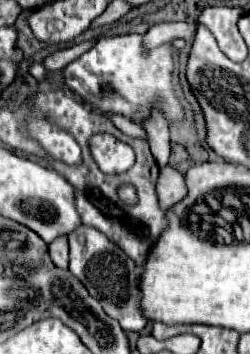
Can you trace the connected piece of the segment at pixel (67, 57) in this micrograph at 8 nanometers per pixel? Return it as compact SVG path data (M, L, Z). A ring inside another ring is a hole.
M86 40L82 44L76 44L72 48L66 48L66 50L58 50L54 54L50 54L46 60L44 60L44 66L48 72L54 72L54 70L60 70L64 66L68 66L72 60L76 60L78 56L82 56L96 40Z

